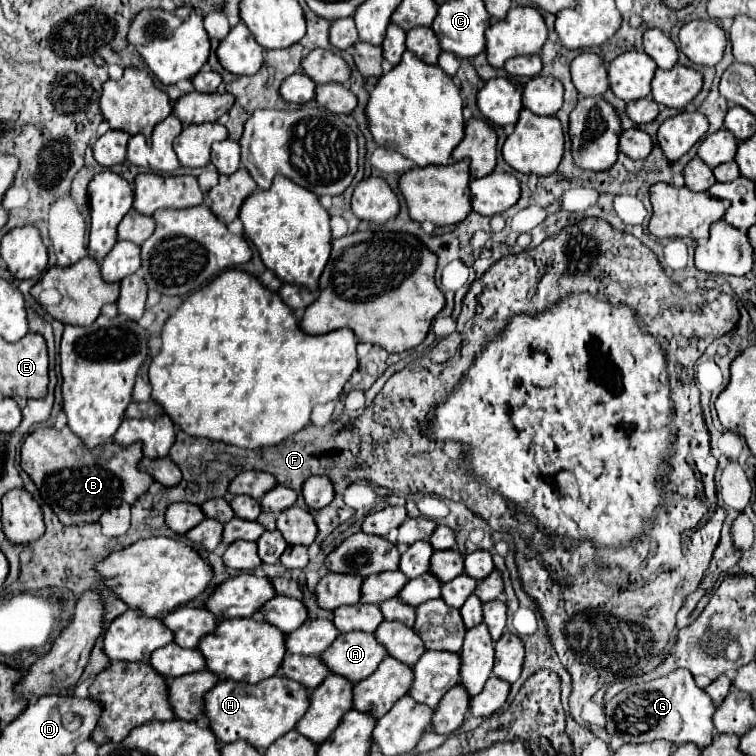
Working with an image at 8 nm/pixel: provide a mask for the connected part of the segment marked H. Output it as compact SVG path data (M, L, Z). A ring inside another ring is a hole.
M271 676L257 684L245 684L235 680L219 680L205 694L205 718L211 732L223 744L245 740L257 750L265 750L271 742L295 728L299 718L309 706L309 692L299 682L285 676Z

